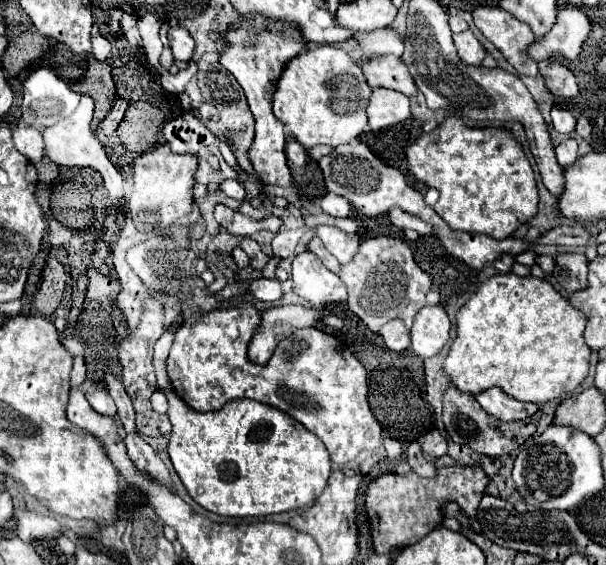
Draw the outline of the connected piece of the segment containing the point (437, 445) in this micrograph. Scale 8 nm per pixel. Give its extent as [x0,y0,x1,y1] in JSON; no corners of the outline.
[421,429,447,457]

